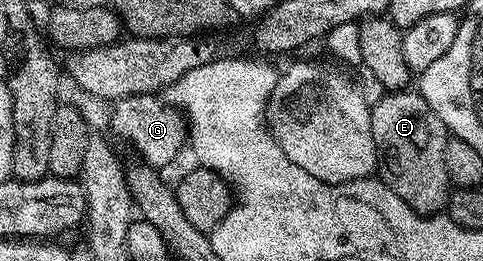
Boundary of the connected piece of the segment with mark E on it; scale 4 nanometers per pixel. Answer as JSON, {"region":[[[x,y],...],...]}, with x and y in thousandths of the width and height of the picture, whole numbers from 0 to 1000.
{"region":[[[857,341],[820,345],[791,368],[768,406],[772,552],[785,602],[781,678],[867,820],[911,816],[925,785],[930,739],[921,659],[925,483]]]}

